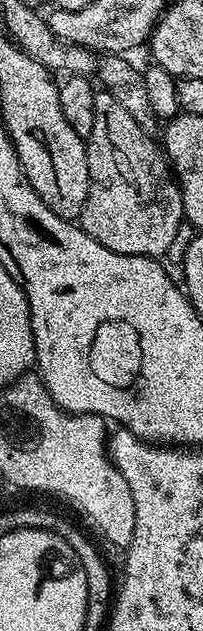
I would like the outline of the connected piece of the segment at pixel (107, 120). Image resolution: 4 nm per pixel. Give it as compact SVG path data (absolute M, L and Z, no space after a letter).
M105 91L95 94L93 131L85 140L89 163L89 191L81 215L77 219L79 228L85 230L93 239L97 239L101 247L109 247L109 251L117 251L121 255L163 259L170 251L179 228L185 225L182 191L173 176L164 150L157 144L156 138L141 131L141 127L137 127L137 122L130 117L129 111L125 111L125 107L121 107L121 103L117 103L117 99L113 99L113 95Z

